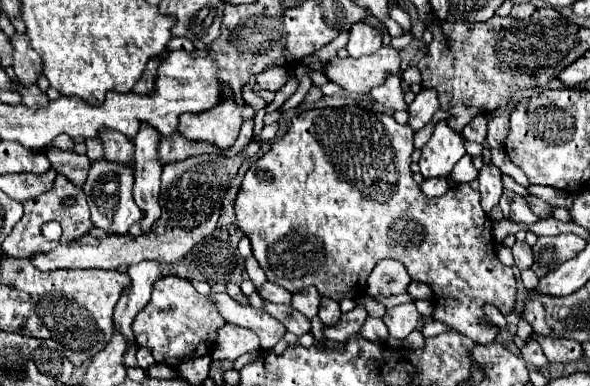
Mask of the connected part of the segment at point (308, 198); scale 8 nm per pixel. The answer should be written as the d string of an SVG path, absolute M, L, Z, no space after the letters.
M341 106L341 108L313 108L313 110L303 110L299 112L289 130L277 138L271 148L257 160L251 164L251 168L245 172L241 188L237 192L235 198L235 216L237 216L237 224L239 228L249 236L251 246L253 246L253 256L259 260L261 268L267 274L267 280L285 288L287 292L295 294L307 286L315 286L319 290L321 296L329 296L333 300L343 300L343 298L351 298L357 300L365 294L365 282L367 276L371 274L371 270L375 268L375 264L383 258L393 258L399 260L407 274L417 280L427 284L433 290L433 314L431 318L437 322L447 324L453 330L459 330L461 334L467 334L469 338L475 338L475 342L493 342L499 334L499 328L493 326L493 322L485 316L483 306L485 304L493 304L501 310L503 316L511 314L515 308L515 294L517 294L517 286L515 286L515 274L511 268L503 266L499 262L499 258L495 258L495 240L493 240L493 232L491 226L493 222L489 220L489 216L483 212L481 204L479 204L479 192L475 192L469 184L467 186L451 186L443 196L439 198L427 198L421 194L421 190L417 188L415 180L413 180L413 172L411 172L411 154L413 154L413 130L407 124L397 124L393 116L383 114L383 112L373 112L373 110L365 110L361 106Z

